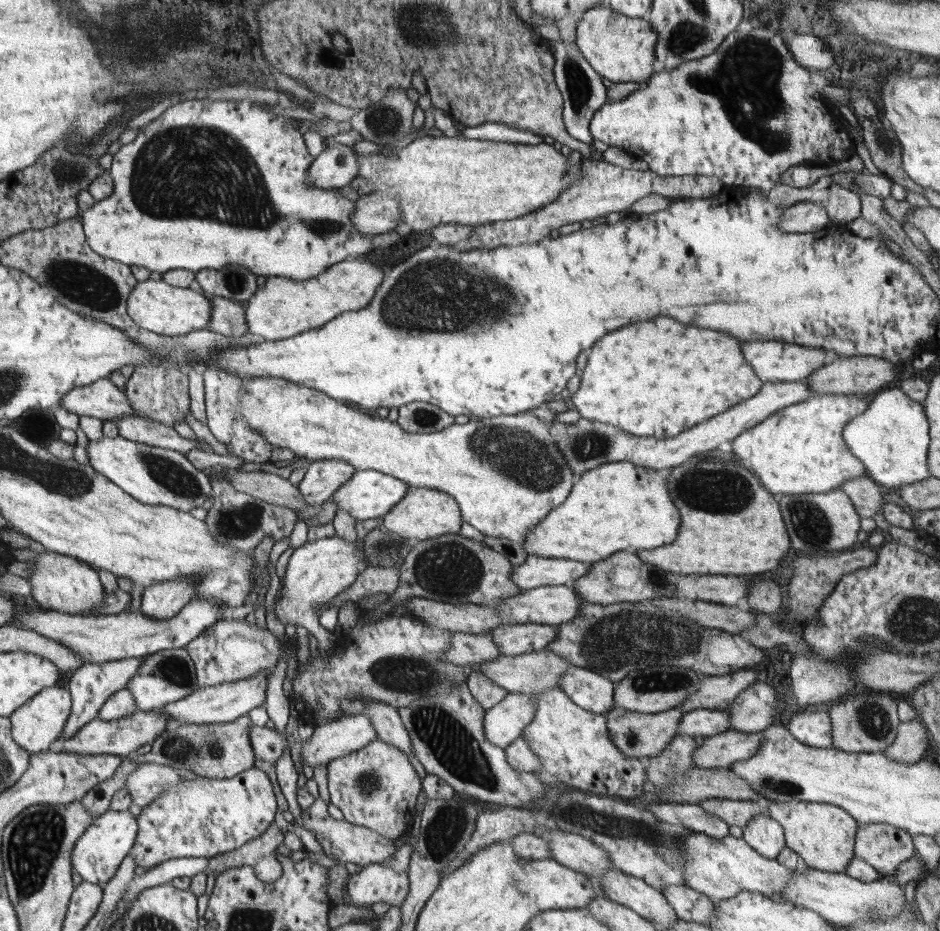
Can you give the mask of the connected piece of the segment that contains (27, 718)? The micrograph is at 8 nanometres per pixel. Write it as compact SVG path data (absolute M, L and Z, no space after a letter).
M59 686L43 688L35 696L31 696L25 704L21 704L17 710L11 712L9 716L11 738L29 756L39 754L39 752L49 752L47 750L49 744L61 736L61 730L65 728L69 716L71 716L71 692Z

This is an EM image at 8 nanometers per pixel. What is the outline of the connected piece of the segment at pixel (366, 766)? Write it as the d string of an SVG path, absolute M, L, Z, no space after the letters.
M375 740L349 756L329 762L329 802L341 810L345 822L365 826L387 840L397 840L409 830L423 780L403 754L395 746Z

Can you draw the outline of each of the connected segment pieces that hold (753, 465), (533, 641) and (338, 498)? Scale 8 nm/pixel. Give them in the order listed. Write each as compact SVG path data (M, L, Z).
M811 394L807 400L771 414L767 420L731 440L733 458L749 466L771 496L835 492L843 482L865 476L865 468L851 454L841 430L867 408L869 404L863 394Z
M501 624L499 628L493 628L487 634L495 640L495 644L499 646L503 656L517 656L517 654L531 654L531 652L545 650L557 638L557 628L547 626L547 624L513 624L513 626Z
M363 470L363 472L353 472L353 476L345 482L345 486L339 486L339 490L329 500L335 504L337 510L345 510L357 522L357 520L383 518L405 498L405 494L407 494L407 484L403 484L401 480L387 474L379 474L375 470Z

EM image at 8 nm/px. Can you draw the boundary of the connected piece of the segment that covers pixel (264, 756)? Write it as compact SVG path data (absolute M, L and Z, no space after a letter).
M251 726L249 742L253 746L255 758L271 762L271 764L275 764L281 758L283 750L287 748L287 736L285 734L275 734L275 730L269 730L265 726L263 728Z

